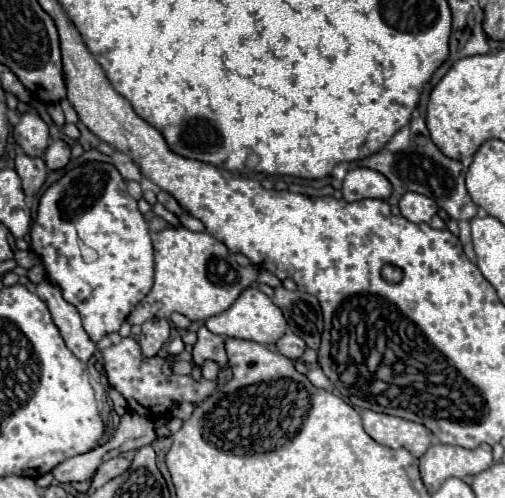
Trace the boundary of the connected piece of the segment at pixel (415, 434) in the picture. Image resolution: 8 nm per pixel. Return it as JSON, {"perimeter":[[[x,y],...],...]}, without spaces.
{"perimeter":[[[363,410],[361,418],[365,432],[381,446],[405,448],[417,458],[431,446],[431,432],[423,424],[373,410]]]}

